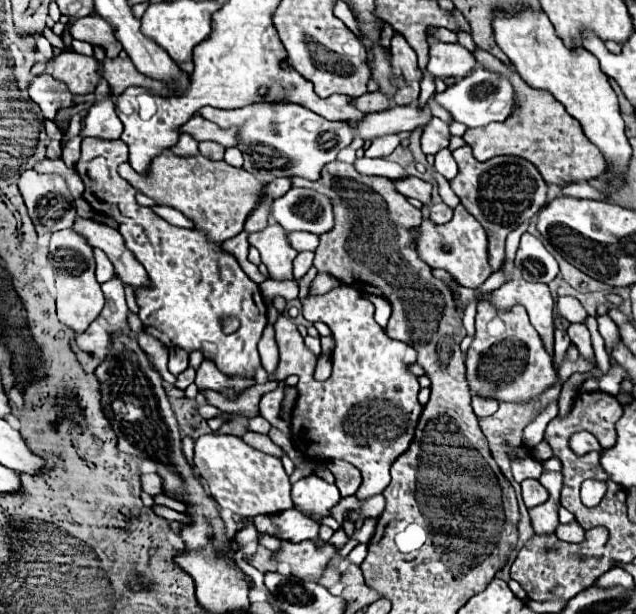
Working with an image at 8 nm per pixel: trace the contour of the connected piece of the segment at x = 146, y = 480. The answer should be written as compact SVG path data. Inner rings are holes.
M141 474L141 488L143 488L143 492L147 492L149 496L155 496L155 494L163 492L159 480L161 478L157 474Z

